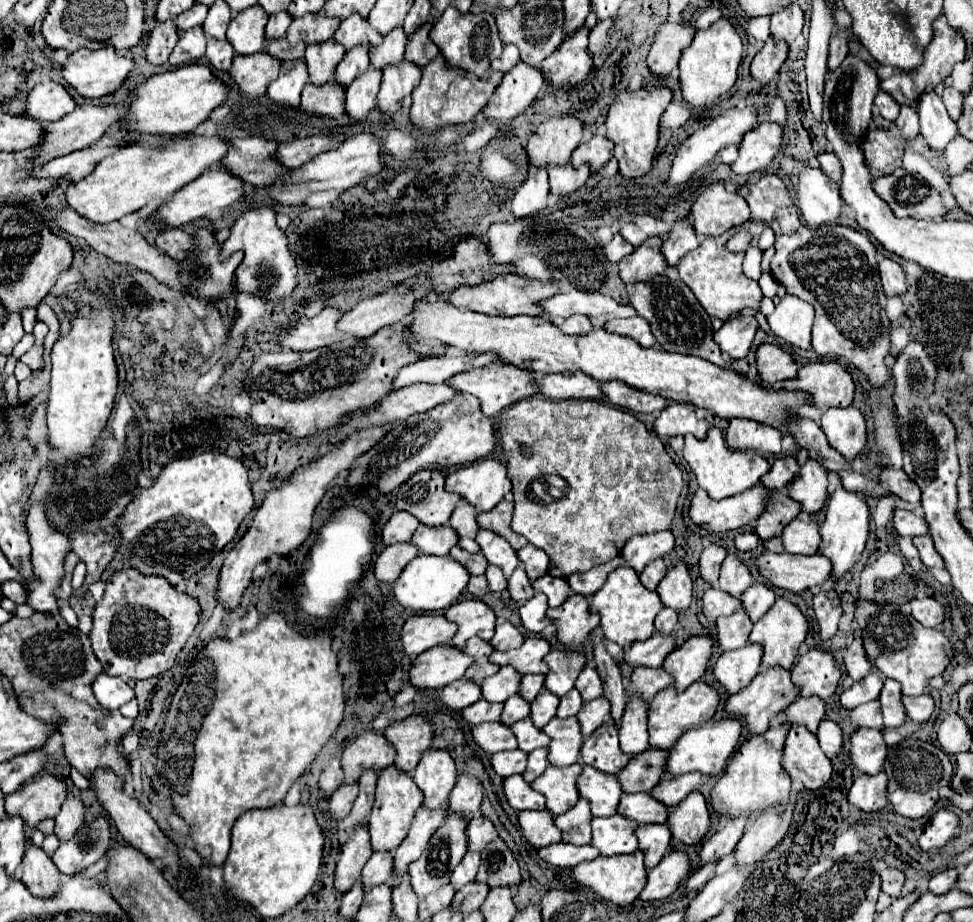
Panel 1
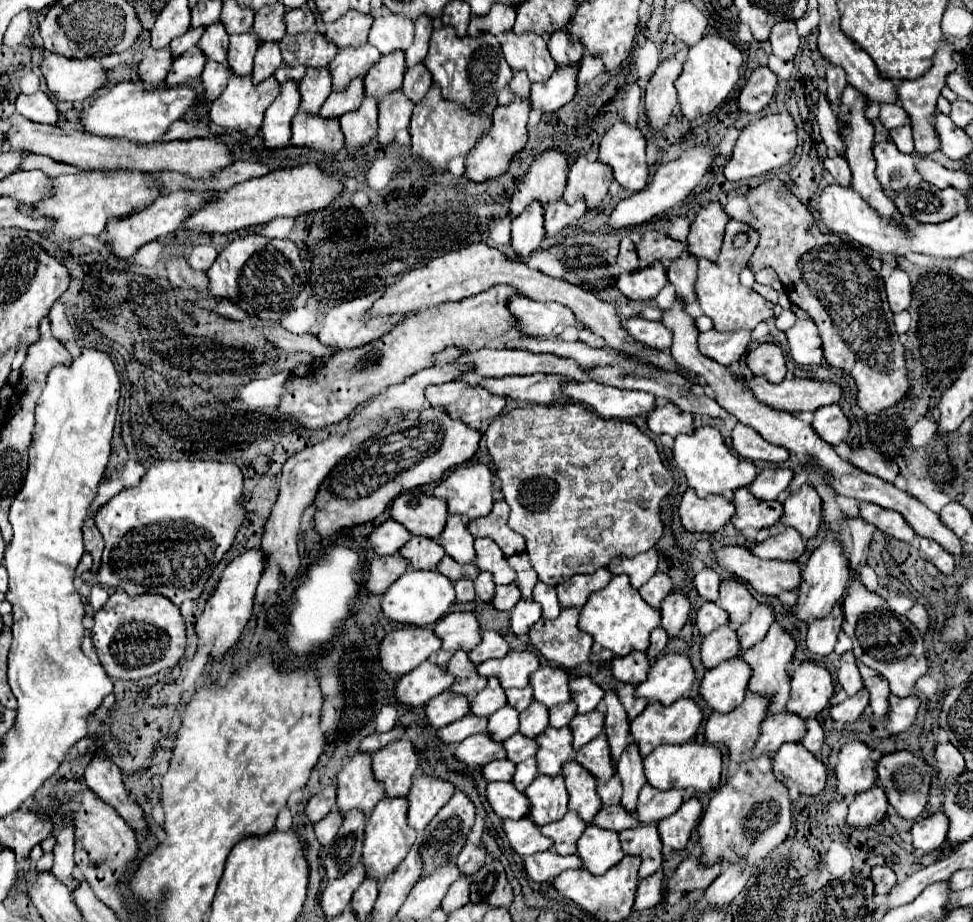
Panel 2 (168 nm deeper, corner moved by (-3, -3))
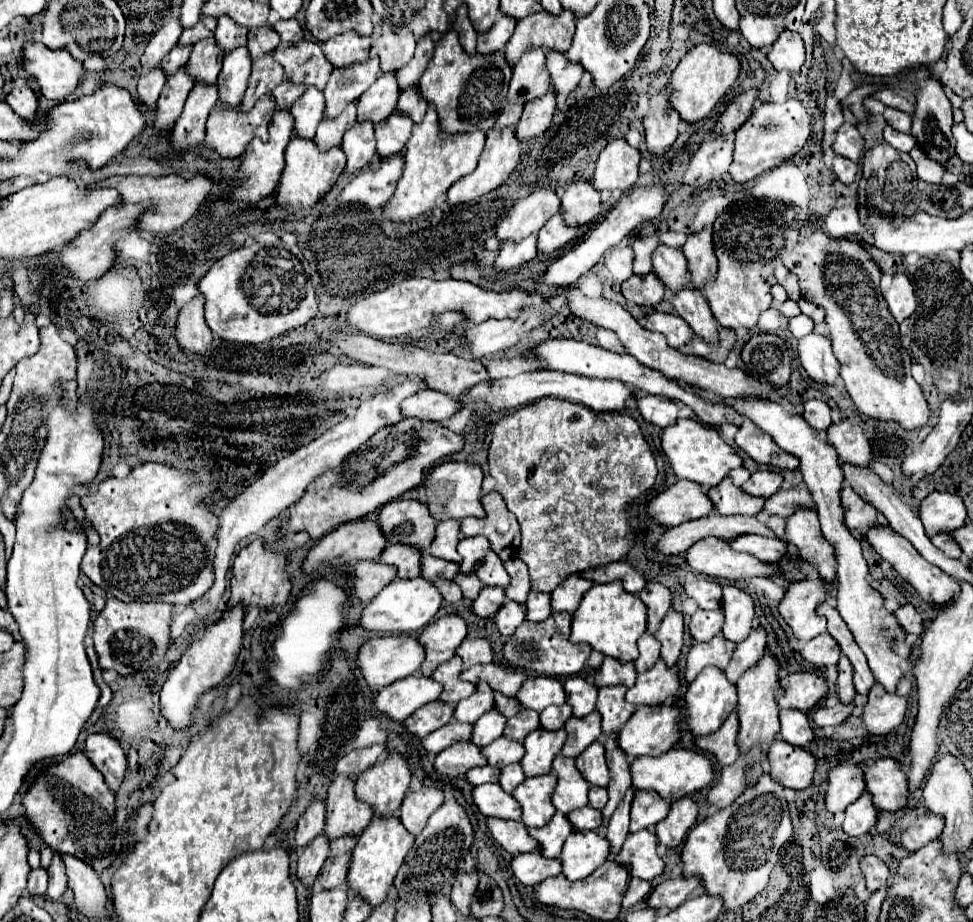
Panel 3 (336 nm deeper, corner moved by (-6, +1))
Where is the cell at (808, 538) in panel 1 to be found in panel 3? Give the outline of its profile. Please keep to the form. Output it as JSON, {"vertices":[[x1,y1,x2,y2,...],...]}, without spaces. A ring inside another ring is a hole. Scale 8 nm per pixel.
{"vertices":[[738,536,738,538,730,540,730,548,734,548,736,552,750,554,750,556,754,556,760,562,774,564,774,562,778,562,786,554,788,544,784,540,778,540,778,538]]}

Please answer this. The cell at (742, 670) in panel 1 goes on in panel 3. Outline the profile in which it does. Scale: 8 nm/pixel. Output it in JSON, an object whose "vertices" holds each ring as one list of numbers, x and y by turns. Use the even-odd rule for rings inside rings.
{"vertices":[[714,666,702,670,702,674,698,674,698,678,688,686,688,692,684,696,686,700,686,724,688,724,688,730,692,732,694,738,698,736,708,736,712,732,716,732,722,722,726,720,726,716,736,710,736,702,738,702,738,696,736,696,736,686,728,682,726,674]]}

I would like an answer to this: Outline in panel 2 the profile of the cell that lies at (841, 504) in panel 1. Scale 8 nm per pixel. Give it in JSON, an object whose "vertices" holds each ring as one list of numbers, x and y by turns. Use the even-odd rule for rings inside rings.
{"vertices":[[827,534,825,540,821,542,821,546,809,556,809,562,805,564,803,570,803,582,799,586,799,602,793,606,795,616,801,622,813,620,813,618,823,618,831,612,831,606,843,596,847,582,851,576,851,564,849,558,843,556,843,548,839,546,839,540,835,538,835,534]]}

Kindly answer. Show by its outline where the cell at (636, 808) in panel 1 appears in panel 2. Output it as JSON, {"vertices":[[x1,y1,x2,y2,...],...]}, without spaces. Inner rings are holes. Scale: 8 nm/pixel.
{"vertices":[[617,804,617,806,603,806,591,824,621,832,627,828,635,828,639,824,639,820,635,818,635,812,627,812,627,810,623,810,621,804]]}

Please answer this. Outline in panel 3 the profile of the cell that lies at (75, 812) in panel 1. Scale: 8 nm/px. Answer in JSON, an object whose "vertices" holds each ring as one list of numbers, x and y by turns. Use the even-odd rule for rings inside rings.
{"vertices":[[54,852,54,858,52,858,52,866,48,870,48,876,50,876,50,884,48,884,48,890,46,890,46,898,50,900,60,900,62,894,66,892,66,872,62,868,62,860,58,856,58,852]]}

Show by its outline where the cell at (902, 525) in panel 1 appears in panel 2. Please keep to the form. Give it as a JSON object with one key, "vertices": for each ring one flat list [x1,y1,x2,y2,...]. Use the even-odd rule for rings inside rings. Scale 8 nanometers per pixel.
{"vertices":[[861,502,861,518,871,522,873,526,877,526,881,532,905,540,905,542,915,542,919,536,915,536,915,530,911,530,911,526,907,526,907,520,901,518,899,512,895,510,883,510,875,504,869,502]]}

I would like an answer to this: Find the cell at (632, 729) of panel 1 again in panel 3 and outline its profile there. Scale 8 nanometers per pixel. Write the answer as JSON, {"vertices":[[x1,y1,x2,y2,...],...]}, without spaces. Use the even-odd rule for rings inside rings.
{"vertices":[[630,788,622,800,622,804,618,806,618,810,614,812,614,816,610,818,610,824,606,828,606,840,610,842,610,858,614,860,618,850,622,850,622,844,628,836,628,824,630,824,630,802,632,802,632,794,634,788]]}

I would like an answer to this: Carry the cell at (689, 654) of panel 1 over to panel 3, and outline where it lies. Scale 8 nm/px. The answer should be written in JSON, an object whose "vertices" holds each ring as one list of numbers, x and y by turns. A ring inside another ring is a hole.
{"vertices":[[658,660,654,668,638,674,636,684,626,692,626,702,634,706,658,706,664,704,666,698,672,698,678,688,678,670,666,668,666,664]]}

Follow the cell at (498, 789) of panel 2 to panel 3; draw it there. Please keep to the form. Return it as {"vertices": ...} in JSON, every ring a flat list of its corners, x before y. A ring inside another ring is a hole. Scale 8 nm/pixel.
{"vertices":[[482,784,472,790,472,800,476,808,488,818,504,818,504,820,520,820,518,802,512,794,506,794,498,784]]}

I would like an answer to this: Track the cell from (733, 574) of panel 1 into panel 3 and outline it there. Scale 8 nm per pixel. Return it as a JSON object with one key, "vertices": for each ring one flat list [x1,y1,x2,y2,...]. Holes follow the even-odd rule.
{"vertices":[[726,584,722,596,722,614,724,614,722,636,734,644,744,642,752,630,754,620,754,602,750,594,732,584]]}

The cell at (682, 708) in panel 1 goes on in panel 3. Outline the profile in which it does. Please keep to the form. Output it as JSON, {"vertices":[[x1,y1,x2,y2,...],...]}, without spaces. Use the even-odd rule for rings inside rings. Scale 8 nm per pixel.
{"vertices":[[638,706,634,716,618,730,618,746,628,756,660,756,678,742,676,706]]}

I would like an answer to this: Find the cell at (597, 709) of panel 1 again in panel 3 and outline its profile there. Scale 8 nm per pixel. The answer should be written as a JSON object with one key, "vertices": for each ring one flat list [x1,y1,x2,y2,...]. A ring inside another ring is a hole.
{"vertices":[[592,712,584,718,568,718,566,720,566,742,562,746,562,754,568,758,576,758,578,754,582,754,600,734,600,718,598,712]]}

